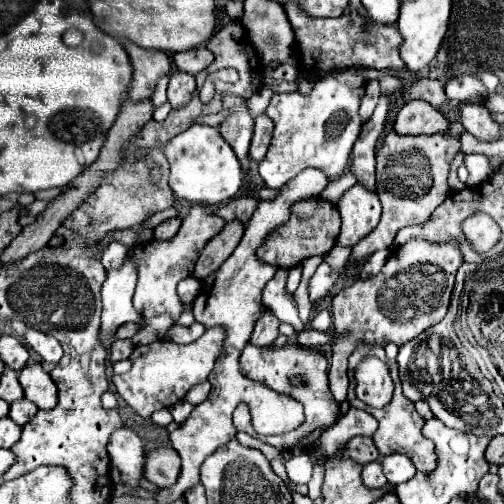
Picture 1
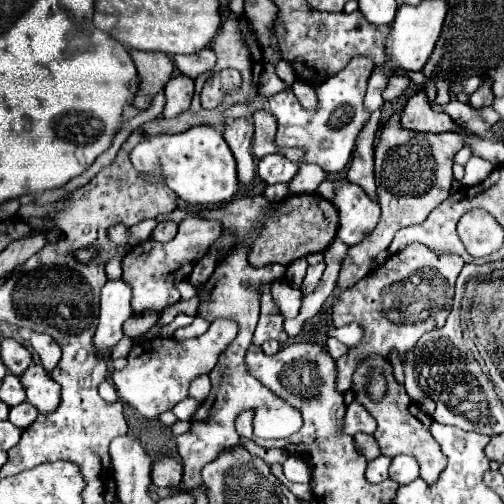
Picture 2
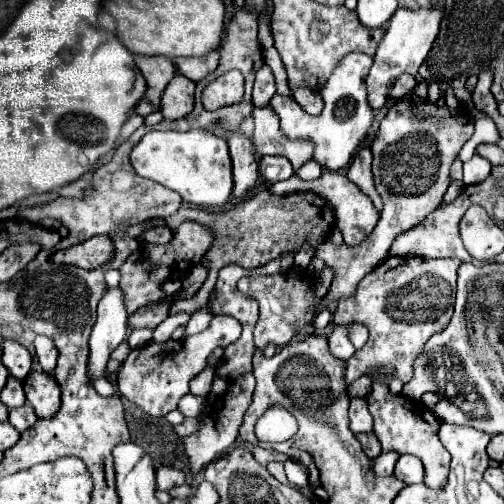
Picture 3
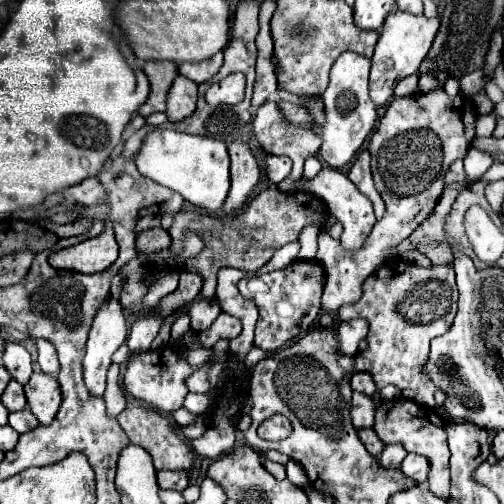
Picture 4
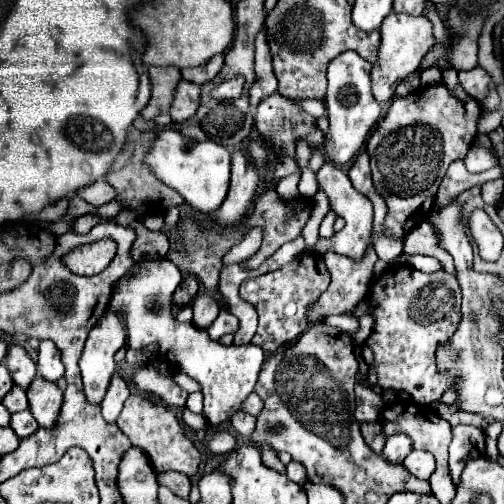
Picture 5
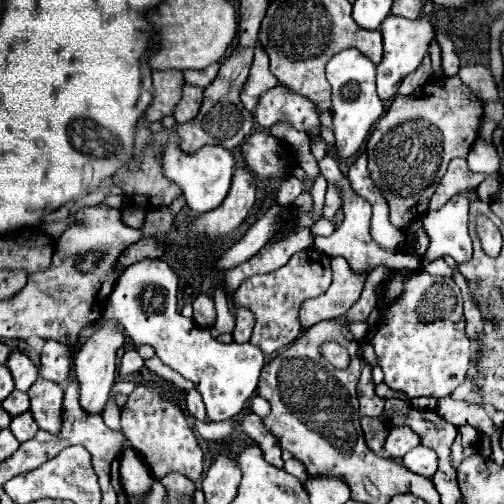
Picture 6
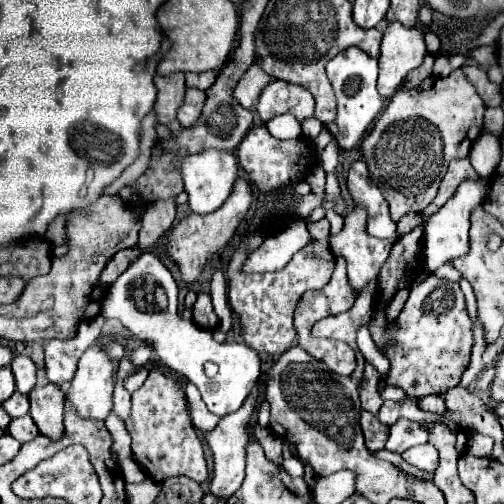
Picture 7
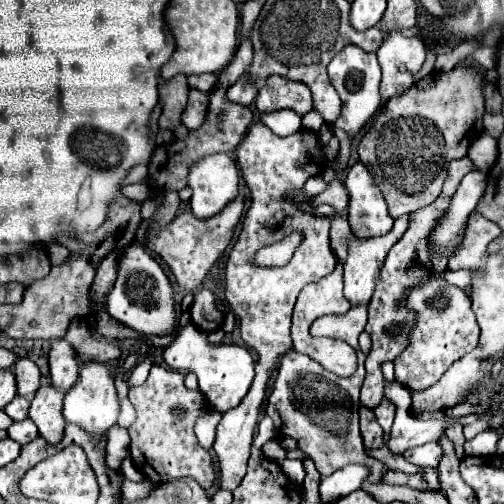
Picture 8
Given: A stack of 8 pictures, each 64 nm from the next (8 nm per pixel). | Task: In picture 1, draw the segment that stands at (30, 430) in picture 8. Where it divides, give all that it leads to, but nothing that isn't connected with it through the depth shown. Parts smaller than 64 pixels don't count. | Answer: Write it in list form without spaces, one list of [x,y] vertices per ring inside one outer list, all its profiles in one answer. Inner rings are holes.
[[[26,398],[16,400],[16,402],[10,404],[10,418],[12,418],[18,426],[24,426],[28,420],[32,420],[36,412],[38,412],[36,404],[32,404],[32,402],[26,400]]]

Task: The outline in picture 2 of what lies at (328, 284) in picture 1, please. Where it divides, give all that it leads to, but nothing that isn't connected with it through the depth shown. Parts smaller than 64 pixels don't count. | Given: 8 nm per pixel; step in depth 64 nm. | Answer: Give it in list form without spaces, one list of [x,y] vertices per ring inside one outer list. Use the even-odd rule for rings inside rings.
[[[318,264],[318,266],[312,266],[310,272],[306,272],[306,278],[304,278],[304,284],[302,284],[302,294],[308,296],[312,294],[318,286],[320,286],[320,280],[322,280],[322,272],[324,272],[324,264]]]

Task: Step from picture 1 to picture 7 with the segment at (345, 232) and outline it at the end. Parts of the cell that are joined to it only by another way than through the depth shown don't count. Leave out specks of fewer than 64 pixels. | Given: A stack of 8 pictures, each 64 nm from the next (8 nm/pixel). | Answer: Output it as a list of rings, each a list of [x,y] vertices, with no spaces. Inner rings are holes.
[[[333,137],[330,140],[330,144],[324,148],[324,152],[318,156],[318,166],[324,168],[326,174],[334,174],[336,172],[336,166],[338,166],[338,144],[336,144],[336,138]],[[354,206],[346,214],[344,228],[338,234],[328,238],[328,246],[330,246],[334,256],[344,256],[346,258],[346,262],[348,262],[348,280],[350,280],[350,284],[356,292],[360,292],[370,280],[374,280],[378,276],[378,272],[386,264],[386,260],[390,256],[390,248],[392,248],[390,242],[368,236],[368,232],[366,232],[366,212],[360,206]]]

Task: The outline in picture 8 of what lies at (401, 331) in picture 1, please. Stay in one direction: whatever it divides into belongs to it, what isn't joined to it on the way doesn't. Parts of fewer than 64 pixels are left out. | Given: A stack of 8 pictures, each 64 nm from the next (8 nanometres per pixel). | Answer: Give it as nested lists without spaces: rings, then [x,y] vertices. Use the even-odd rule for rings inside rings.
[[[438,276],[412,290],[406,308],[414,314],[414,324],[408,334],[408,346],[394,360],[394,380],[412,392],[422,392],[436,384],[456,360],[476,348],[480,328],[470,308],[470,298]]]

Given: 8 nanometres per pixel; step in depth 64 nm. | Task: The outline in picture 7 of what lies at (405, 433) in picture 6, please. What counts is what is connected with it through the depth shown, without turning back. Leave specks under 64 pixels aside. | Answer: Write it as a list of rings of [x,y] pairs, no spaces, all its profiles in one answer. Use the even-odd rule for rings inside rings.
[[[400,418],[392,428],[390,428],[390,438],[386,442],[386,450],[390,452],[406,452],[408,448],[416,444],[426,444],[428,434],[424,428],[420,428],[416,422],[410,422],[406,418]]]

